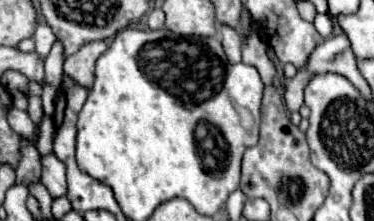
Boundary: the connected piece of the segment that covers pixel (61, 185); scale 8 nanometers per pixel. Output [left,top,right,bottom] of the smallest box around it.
[41,154,67,198]

